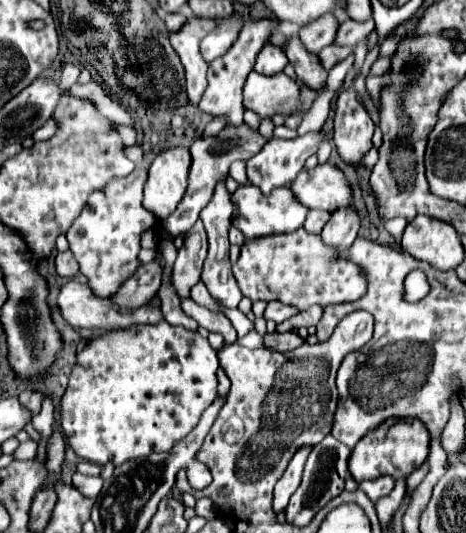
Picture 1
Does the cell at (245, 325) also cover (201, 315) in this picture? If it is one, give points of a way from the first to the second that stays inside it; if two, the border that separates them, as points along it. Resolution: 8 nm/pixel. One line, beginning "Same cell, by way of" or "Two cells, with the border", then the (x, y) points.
Two cells, with the border (217, 311), (223, 313), (231, 321), (231, 324), (237, 331), (237, 338), (239, 340)

